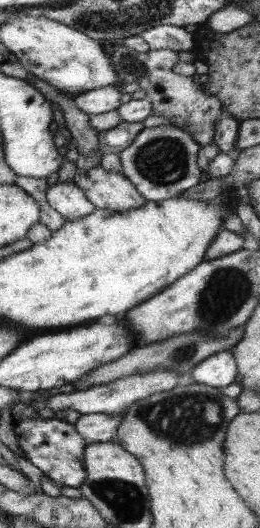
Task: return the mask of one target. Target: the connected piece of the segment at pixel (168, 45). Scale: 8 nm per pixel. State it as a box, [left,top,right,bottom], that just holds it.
[140,24,195,53]

